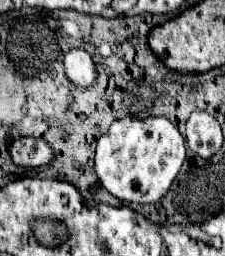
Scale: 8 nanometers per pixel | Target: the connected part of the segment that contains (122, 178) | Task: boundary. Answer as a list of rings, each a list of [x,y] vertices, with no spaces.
[[[124,116],[116,120],[106,134],[98,138],[94,152],[94,170],[100,184],[124,202],[150,204],[158,202],[178,176],[182,168],[184,142],[180,130],[164,116],[150,116],[144,120]]]

